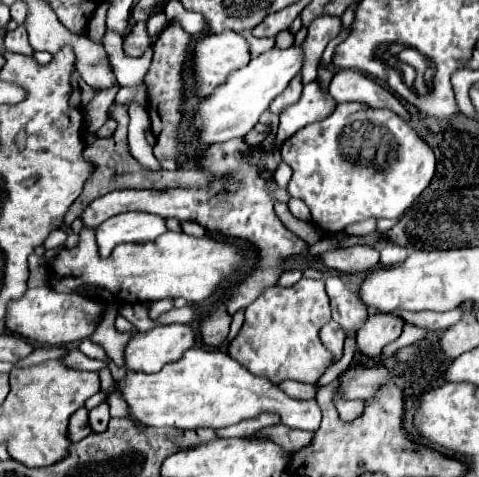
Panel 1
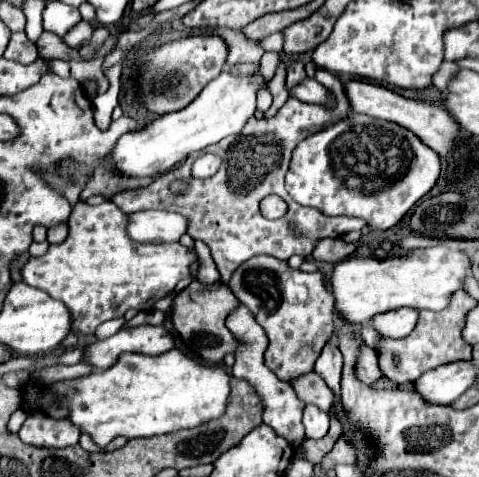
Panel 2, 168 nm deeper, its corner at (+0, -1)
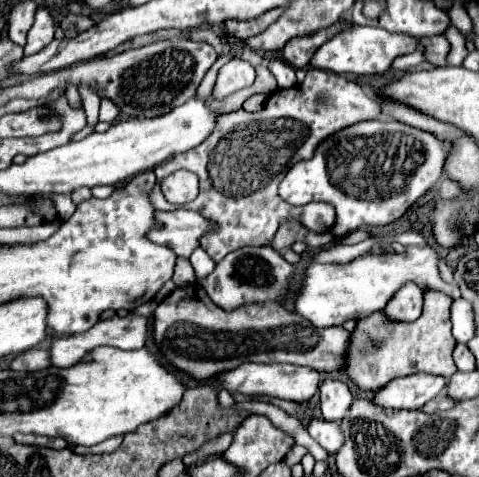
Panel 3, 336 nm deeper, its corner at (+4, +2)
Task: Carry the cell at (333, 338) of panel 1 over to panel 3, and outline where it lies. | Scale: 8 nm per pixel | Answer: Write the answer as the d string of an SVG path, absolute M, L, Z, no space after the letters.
M325 380L321 384L319 392L321 392L323 420L341 422L341 418L345 418L347 410L351 408L351 402L353 402L353 396L351 396L347 384L343 384L341 380Z

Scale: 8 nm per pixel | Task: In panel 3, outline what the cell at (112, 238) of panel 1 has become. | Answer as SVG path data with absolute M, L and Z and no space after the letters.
M193 210L157 212L157 220L163 224L163 228L153 228L149 232L149 240L171 248L179 258L189 258L193 250L201 246L199 240L217 230L213 220Z

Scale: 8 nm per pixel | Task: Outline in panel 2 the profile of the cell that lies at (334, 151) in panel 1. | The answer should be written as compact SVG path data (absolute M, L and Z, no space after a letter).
M351 111L339 123L309 135L305 141L301 141L295 147L285 183L289 195L299 205L315 207L329 217L337 217L337 215L361 217L373 229L385 231L395 223L399 223L401 217L437 183L439 173L441 173L439 155L427 145L423 145L421 139L413 135L409 129L391 121L381 121Z

